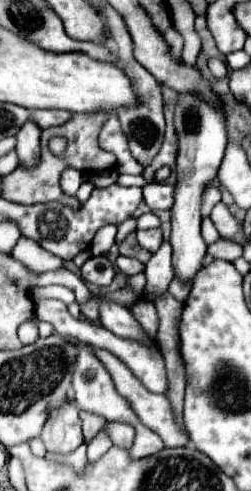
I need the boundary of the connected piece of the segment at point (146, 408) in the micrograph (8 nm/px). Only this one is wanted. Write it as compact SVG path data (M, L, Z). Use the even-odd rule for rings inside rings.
M90 346L90 350L92 350L92 352L96 354L96 358L104 364L104 368L108 370L108 374L110 374L110 378L112 378L112 382L114 382L118 394L120 394L124 400L128 400L130 408L136 412L138 420L140 420L146 428L154 430L154 432L162 438L162 442L164 442L166 446L186 446L186 444L188 444L188 438L184 436L184 432L182 432L182 430L176 426L176 422L174 422L174 414L172 414L170 402L168 402L168 398L166 398L164 394L148 392L148 390L144 388L144 384L128 370L128 366L126 366L122 360L118 360L114 354L110 354L108 350L94 348L94 346Z

